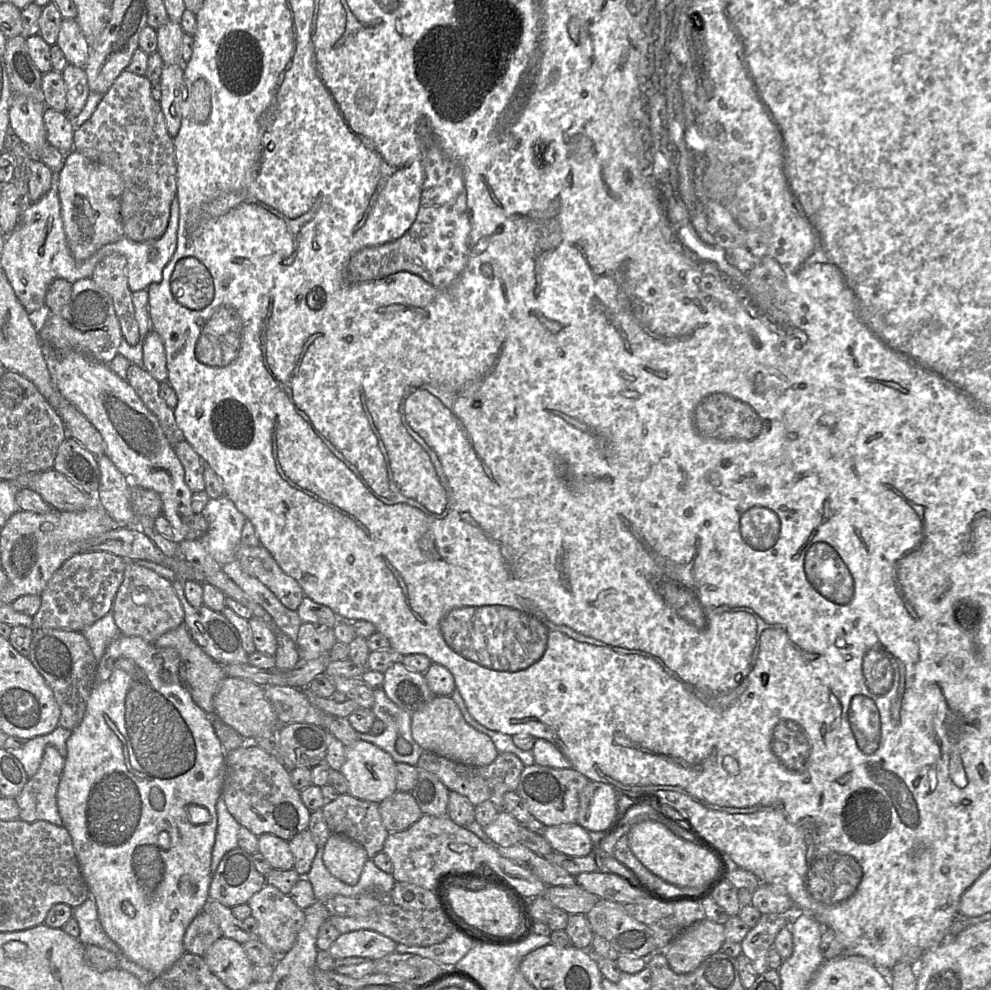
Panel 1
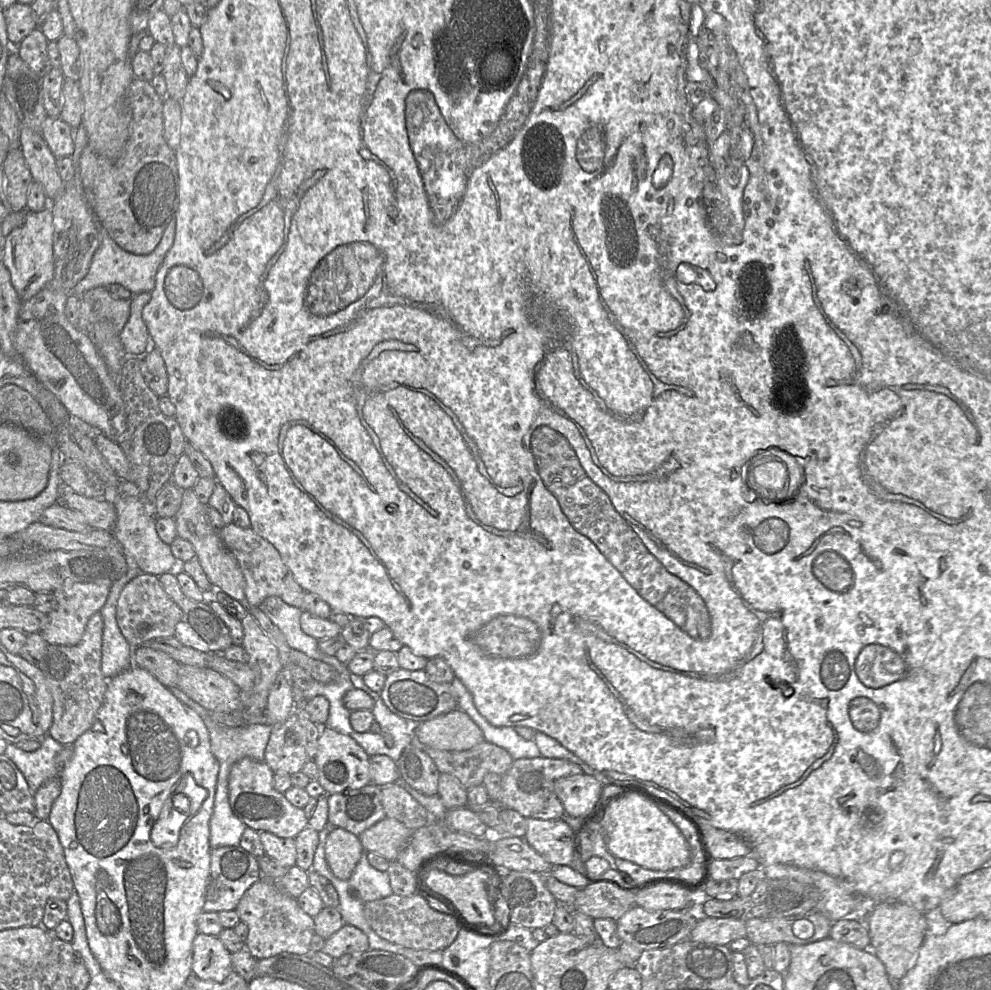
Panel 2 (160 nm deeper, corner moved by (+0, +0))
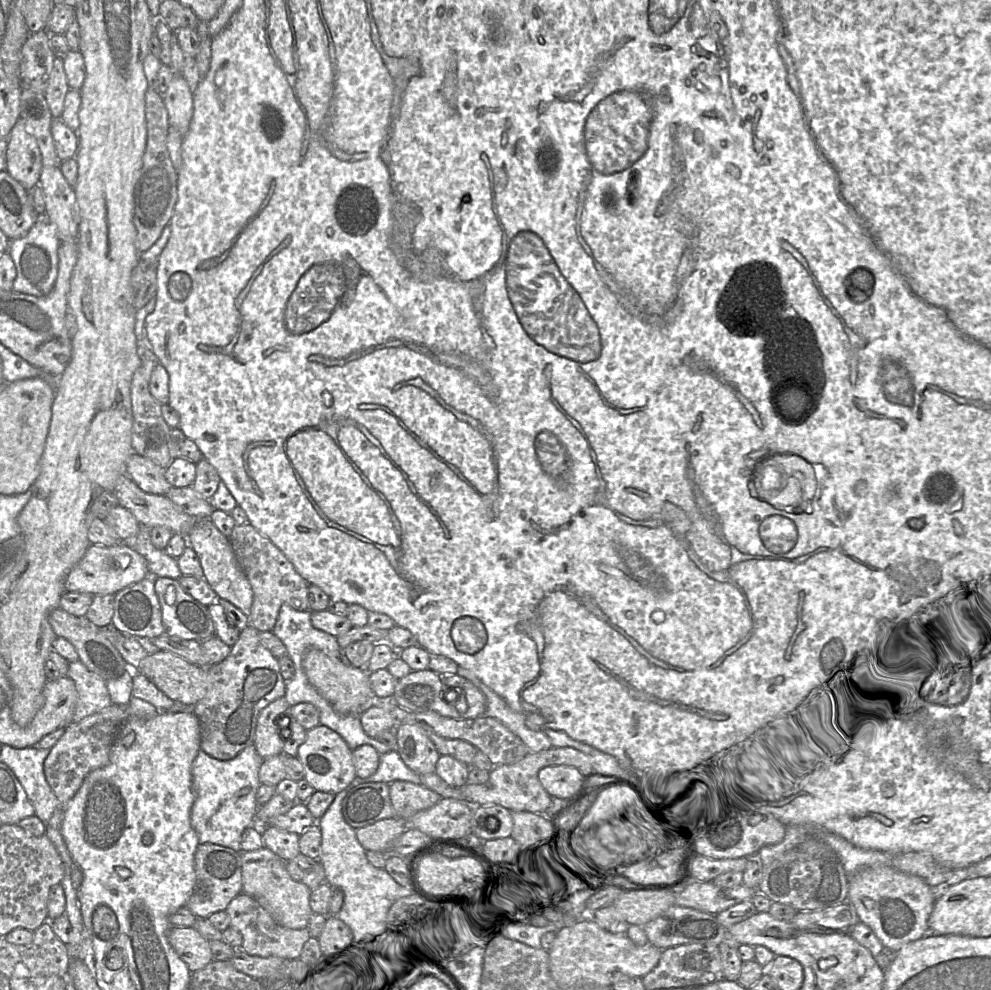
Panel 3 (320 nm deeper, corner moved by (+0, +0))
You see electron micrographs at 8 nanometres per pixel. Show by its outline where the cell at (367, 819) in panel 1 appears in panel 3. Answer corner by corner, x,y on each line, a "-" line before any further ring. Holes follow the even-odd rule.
365,782
349,789
342,800
342,814
354,829
395,816
389,796
389,784

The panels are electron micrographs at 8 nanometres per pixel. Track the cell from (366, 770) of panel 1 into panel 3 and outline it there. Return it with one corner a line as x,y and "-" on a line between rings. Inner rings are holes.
324,725
307,730
306,739
299,746
296,757
304,768
304,779
310,783
315,791
336,794
348,788
357,777
352,749
337,732

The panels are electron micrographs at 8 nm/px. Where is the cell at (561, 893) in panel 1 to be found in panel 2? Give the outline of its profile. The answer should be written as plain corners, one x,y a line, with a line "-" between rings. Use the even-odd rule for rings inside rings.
591,881
579,891
572,905
593,919
610,918
617,921
636,906
636,892
624,889
610,881

